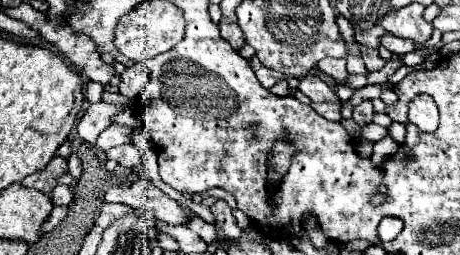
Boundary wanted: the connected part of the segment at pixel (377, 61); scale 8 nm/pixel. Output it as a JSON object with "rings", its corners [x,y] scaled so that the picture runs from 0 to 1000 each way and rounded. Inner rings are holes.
{"rings":[[[787,188],[787,235],[796,251],[796,267],[809,275],[826,275],[835,259],[835,235],[822,220],[822,188]]]}

